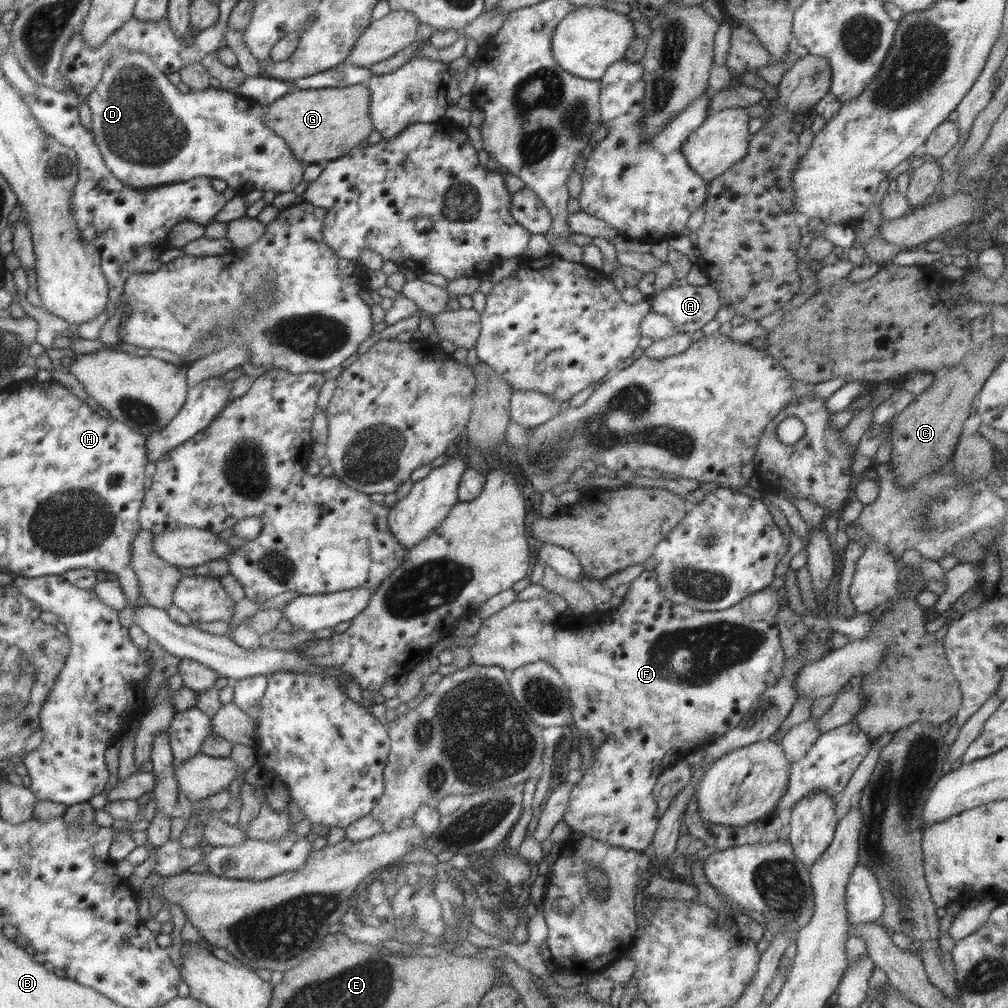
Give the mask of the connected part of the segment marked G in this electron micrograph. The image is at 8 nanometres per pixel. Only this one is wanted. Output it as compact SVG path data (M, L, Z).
M364 84L344 88L294 89L268 106L264 124L277 136L283 138L293 157L305 164L322 164L348 155L351 149L366 140L373 131L369 119L370 93Z

